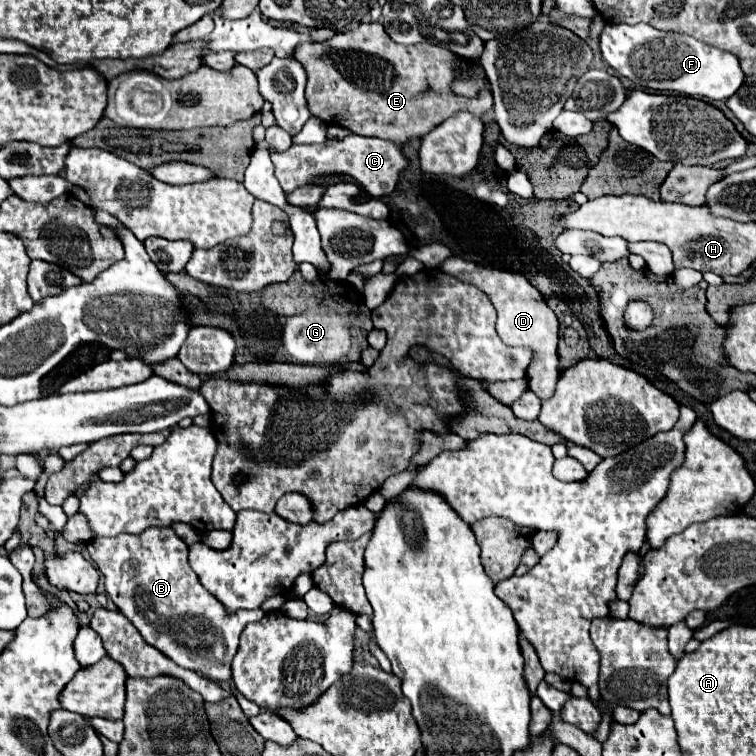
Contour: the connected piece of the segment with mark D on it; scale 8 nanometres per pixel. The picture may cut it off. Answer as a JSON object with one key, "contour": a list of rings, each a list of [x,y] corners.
{"contour":[[[451,257],[441,267],[443,273],[449,273],[461,281],[473,283],[481,291],[487,293],[491,303],[497,309],[497,333],[507,345],[527,345],[535,351],[535,359],[527,369],[529,389],[539,399],[549,399],[555,393],[555,383],[559,379],[557,369],[557,341],[559,341],[559,321],[555,313],[547,307],[545,297],[525,279],[525,275],[517,271],[505,271],[497,267],[485,267],[479,263],[471,263],[467,259]]]}

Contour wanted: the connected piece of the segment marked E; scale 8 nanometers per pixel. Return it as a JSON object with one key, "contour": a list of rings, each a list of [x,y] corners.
{"contour":[[[363,21],[363,23],[359,23],[359,27],[355,27],[355,29],[351,29],[351,31],[335,33],[331,39],[327,39],[327,41],[323,41],[323,43],[301,43],[301,45],[293,51],[291,57],[295,57],[295,61],[299,61],[299,63],[303,65],[303,69],[305,69],[305,73],[307,73],[307,101],[309,101],[311,113],[313,113],[315,117],[323,119],[323,121],[329,123],[329,125],[347,127],[347,129],[351,129],[351,131],[357,133],[357,135],[379,137],[379,139],[393,141],[393,143],[397,143],[397,145],[403,145],[403,143],[407,143],[409,139],[415,139],[415,137],[417,137],[417,139],[425,137],[433,127],[437,127],[437,125],[443,123],[449,115],[453,115],[453,113],[457,113],[457,111],[471,111],[473,115],[481,117],[487,109],[493,107],[493,97],[491,97],[489,85],[487,85],[487,89],[485,89],[479,97],[475,97],[475,99],[467,99],[467,97],[459,97],[459,95],[451,93],[451,87],[449,87],[449,85],[451,85],[451,81],[455,81],[455,73],[457,73],[459,65],[463,65],[463,63],[459,61],[459,57],[455,57],[455,53],[451,53],[451,51],[447,51],[447,49],[443,49],[443,47],[439,47],[439,45],[433,45],[433,43],[399,45],[399,43],[395,43],[395,41],[385,33],[385,29],[383,29],[381,23],[365,23],[365,21]]]}

